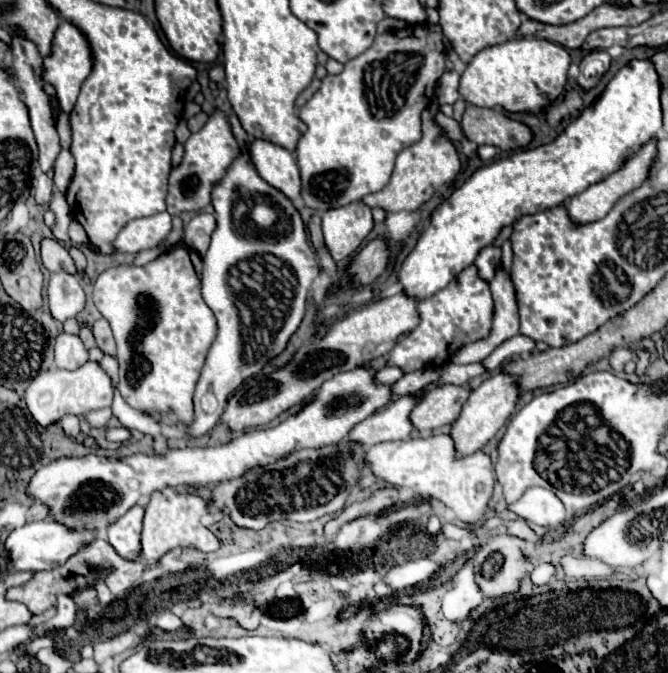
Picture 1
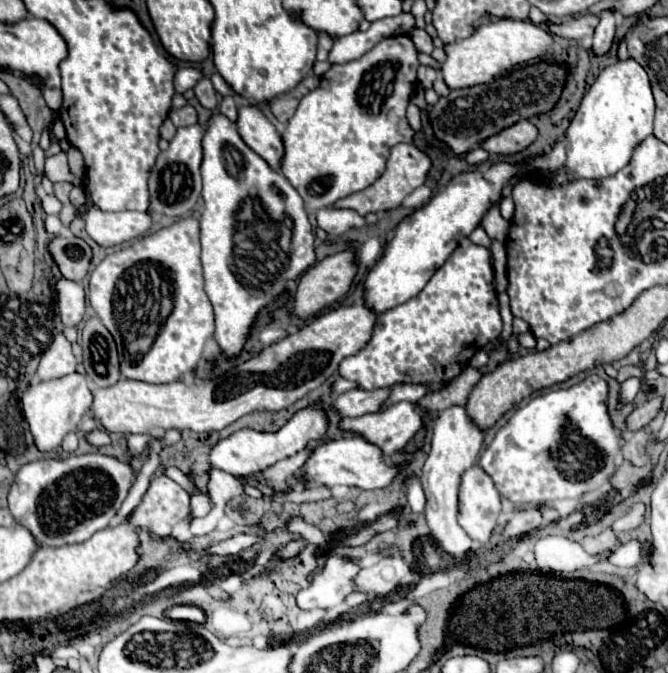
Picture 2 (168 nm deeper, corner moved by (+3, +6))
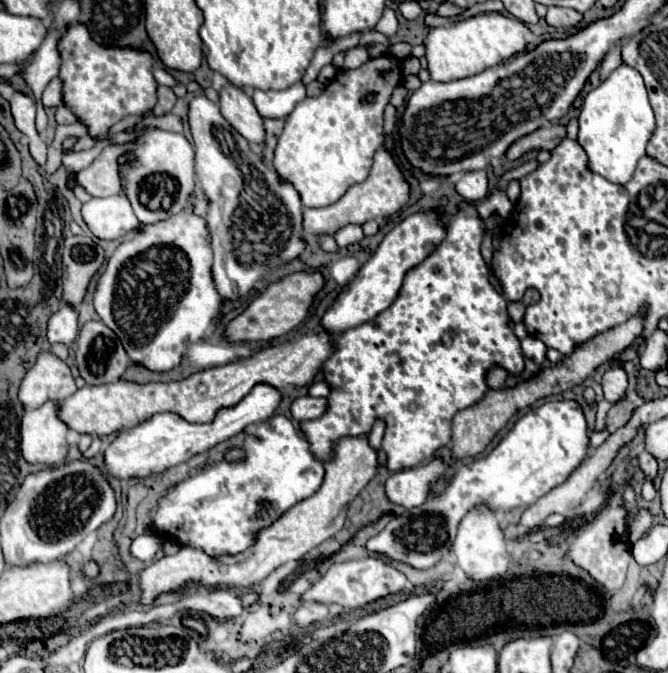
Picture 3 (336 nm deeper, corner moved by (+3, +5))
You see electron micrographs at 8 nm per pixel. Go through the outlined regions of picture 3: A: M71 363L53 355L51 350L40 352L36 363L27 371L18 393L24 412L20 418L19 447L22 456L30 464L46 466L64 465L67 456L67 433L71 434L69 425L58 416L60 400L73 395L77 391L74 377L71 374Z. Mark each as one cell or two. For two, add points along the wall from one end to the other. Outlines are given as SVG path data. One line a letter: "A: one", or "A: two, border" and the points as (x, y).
A: two, border (59, 400), (50, 399), (35, 408), (24, 408)

